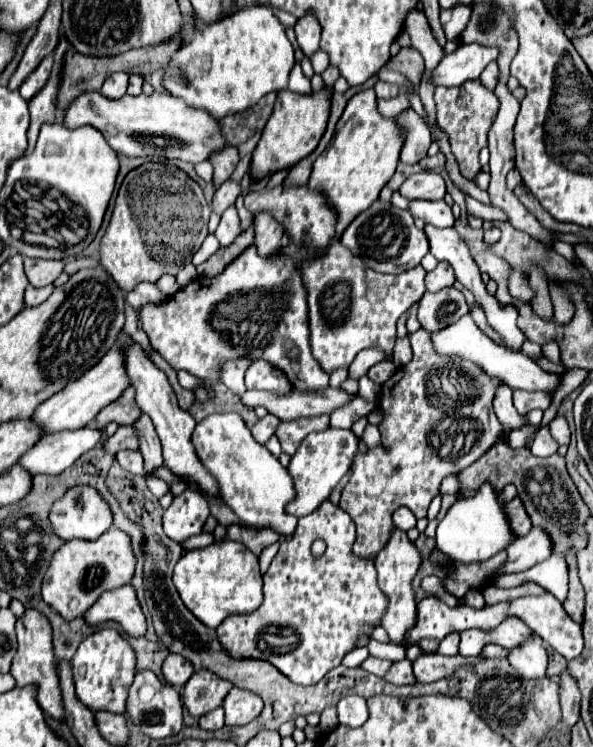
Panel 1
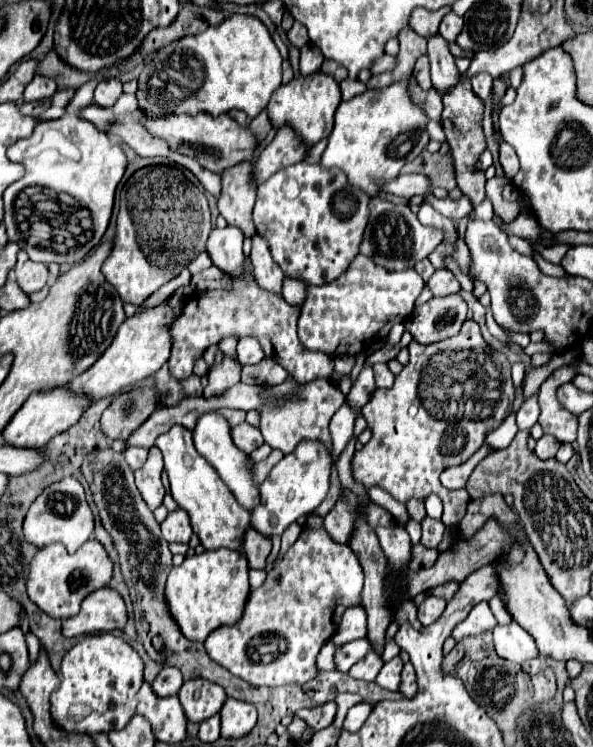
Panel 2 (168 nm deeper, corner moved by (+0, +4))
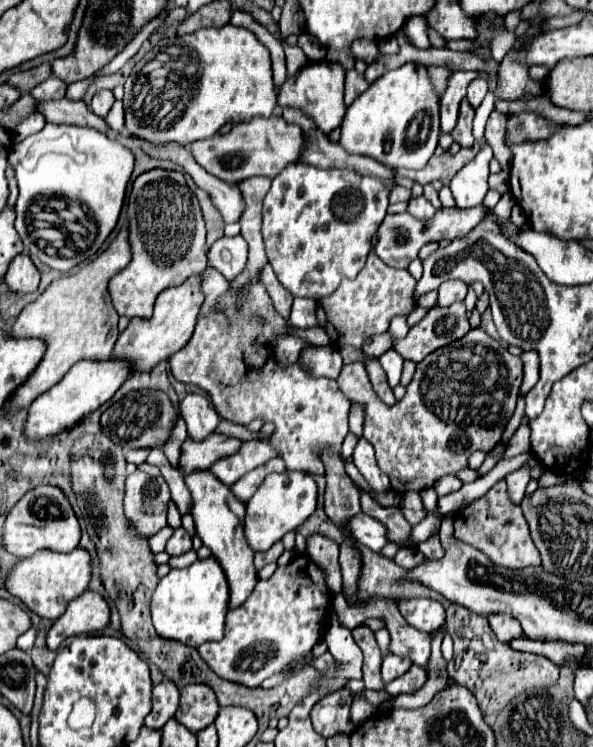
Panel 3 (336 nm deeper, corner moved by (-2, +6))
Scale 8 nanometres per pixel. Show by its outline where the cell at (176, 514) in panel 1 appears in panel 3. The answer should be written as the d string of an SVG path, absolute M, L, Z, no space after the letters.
M179 526L179 528L173 532L173 536L169 538L165 550L167 550L171 556L179 556L179 554L191 550L191 536L189 536L189 532L187 532L183 526Z

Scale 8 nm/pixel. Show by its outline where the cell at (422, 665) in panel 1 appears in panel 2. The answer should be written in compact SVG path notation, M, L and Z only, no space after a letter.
M407 662L403 666L401 672L401 684L399 684L399 692L403 694L403 698L413 698L417 694L417 682L415 682L415 670L413 664Z

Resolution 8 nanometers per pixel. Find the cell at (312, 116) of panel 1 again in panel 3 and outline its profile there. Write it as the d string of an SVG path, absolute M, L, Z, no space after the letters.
M309 62L299 74L289 76L279 90L277 104L283 108L297 108L303 110L309 118L315 120L317 128L323 134L339 128L345 116L345 102L343 102L343 80L345 70L337 62Z

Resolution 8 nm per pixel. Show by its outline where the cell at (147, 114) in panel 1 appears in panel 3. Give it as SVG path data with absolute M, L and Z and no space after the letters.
M251 118L249 122L237 122L227 134L217 132L211 138L197 140L189 144L193 158L209 170L209 174L219 176L225 182L241 182L251 176L275 178L287 164L295 162L303 148L303 134L297 124L287 124L283 118Z

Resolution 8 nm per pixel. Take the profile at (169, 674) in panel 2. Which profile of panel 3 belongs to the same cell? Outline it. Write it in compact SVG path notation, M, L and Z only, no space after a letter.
M163 680L153 686L153 696L151 696L153 708L145 718L145 726L159 730L177 710L179 704L179 688L171 680Z

